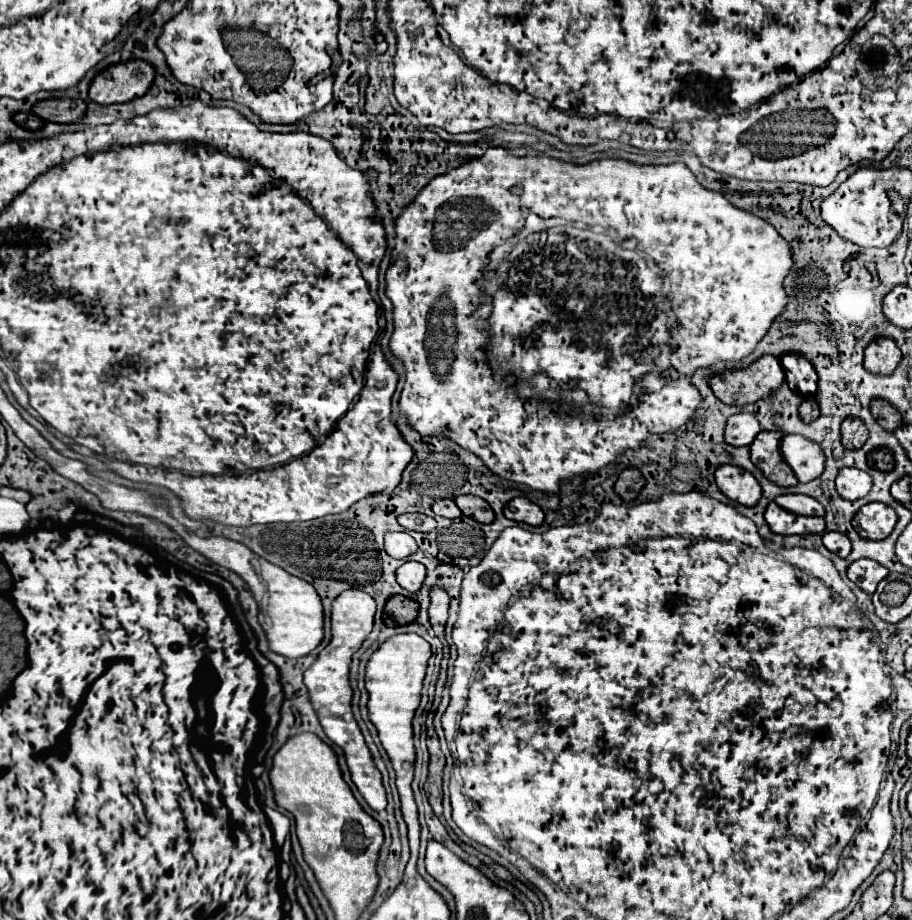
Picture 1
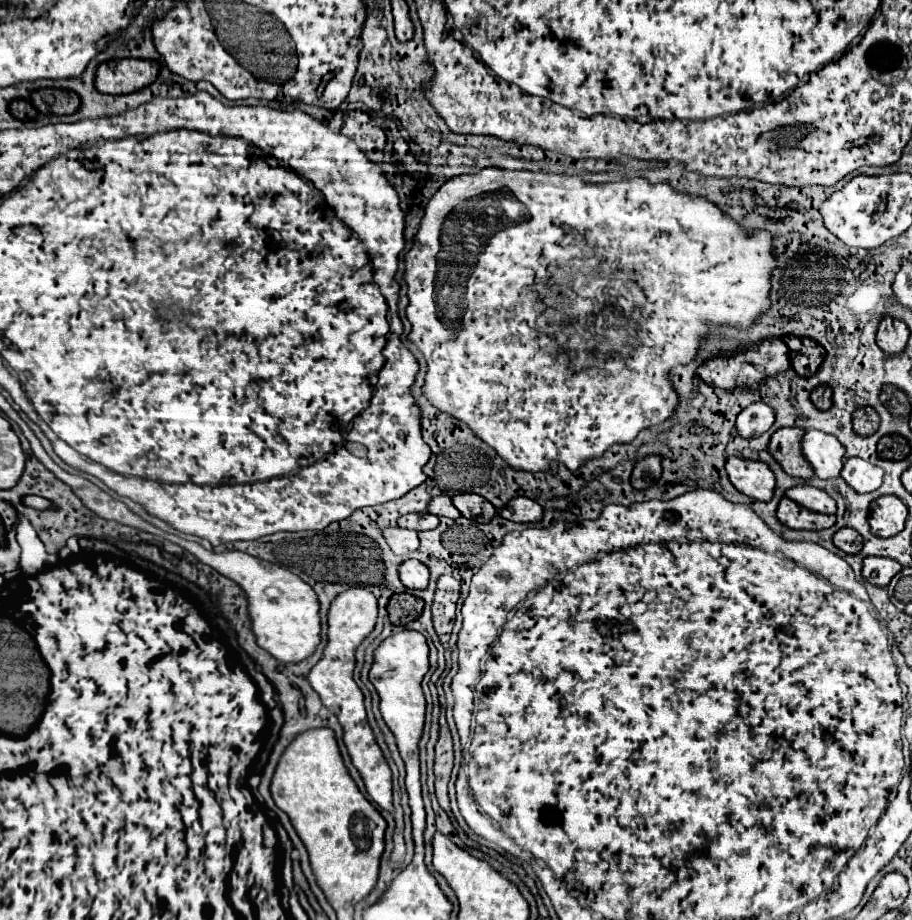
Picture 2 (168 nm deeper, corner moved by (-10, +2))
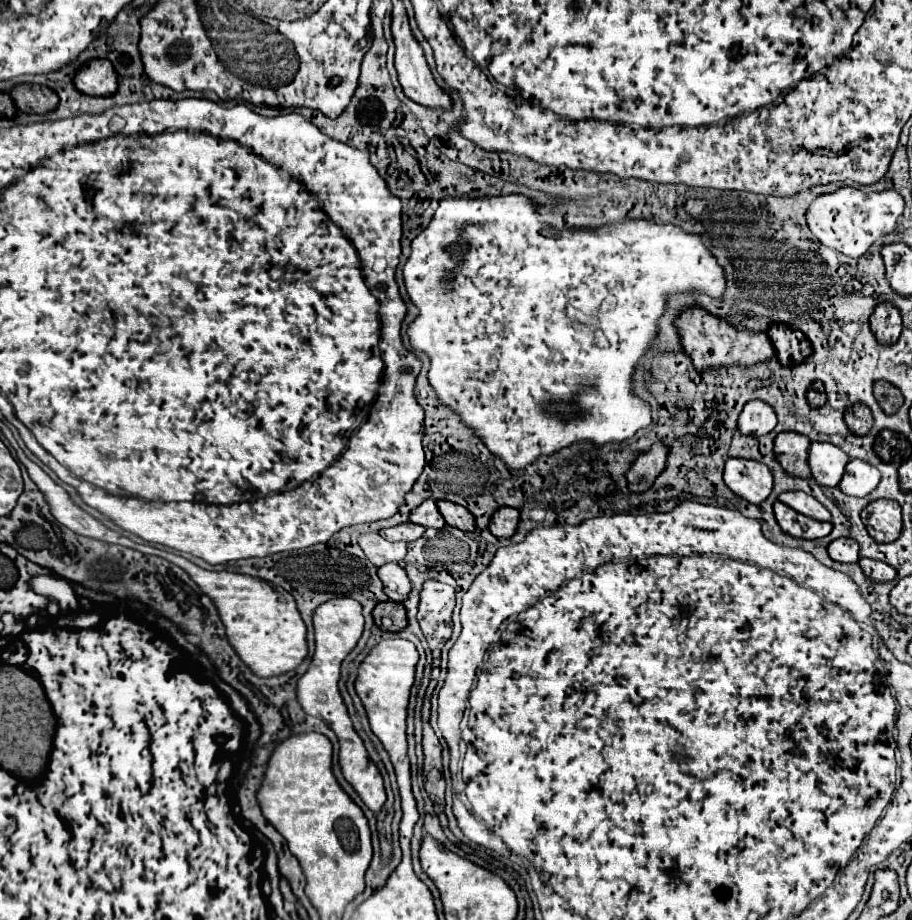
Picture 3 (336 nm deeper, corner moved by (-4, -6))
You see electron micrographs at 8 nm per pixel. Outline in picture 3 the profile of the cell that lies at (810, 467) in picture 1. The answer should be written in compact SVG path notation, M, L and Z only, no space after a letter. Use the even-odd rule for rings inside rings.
M820 441L810 443L808 465L818 485L836 487L838 481L842 479L842 473L848 461L850 461L848 455L832 443L820 443Z

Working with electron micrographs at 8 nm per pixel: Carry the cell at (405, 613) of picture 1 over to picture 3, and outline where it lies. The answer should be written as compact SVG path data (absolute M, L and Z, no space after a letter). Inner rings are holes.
M386 601L386 603L378 603L374 607L374 621L376 625L382 629L382 631L402 631L406 625L408 625L408 619L406 619L406 609L404 605L400 603L392 603L392 601Z

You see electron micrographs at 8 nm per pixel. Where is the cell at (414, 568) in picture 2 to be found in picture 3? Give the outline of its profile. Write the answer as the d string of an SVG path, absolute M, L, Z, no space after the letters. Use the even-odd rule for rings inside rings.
M398 563L382 565L378 569L378 575L382 577L384 593L390 597L390 601L404 603L408 599L408 595L412 591L412 583L408 579L408 573Z

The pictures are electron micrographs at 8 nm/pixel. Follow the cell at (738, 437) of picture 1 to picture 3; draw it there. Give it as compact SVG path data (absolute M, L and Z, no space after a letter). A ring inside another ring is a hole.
M756 399L744 405L740 419L738 419L738 431L742 435L766 435L776 427L776 413L770 405Z

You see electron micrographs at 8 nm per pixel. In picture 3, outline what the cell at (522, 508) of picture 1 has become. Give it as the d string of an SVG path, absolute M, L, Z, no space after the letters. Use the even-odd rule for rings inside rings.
M502 507L498 509L498 513L494 513L488 529L496 537L512 537L518 529L518 523L520 523L520 511L512 507Z

